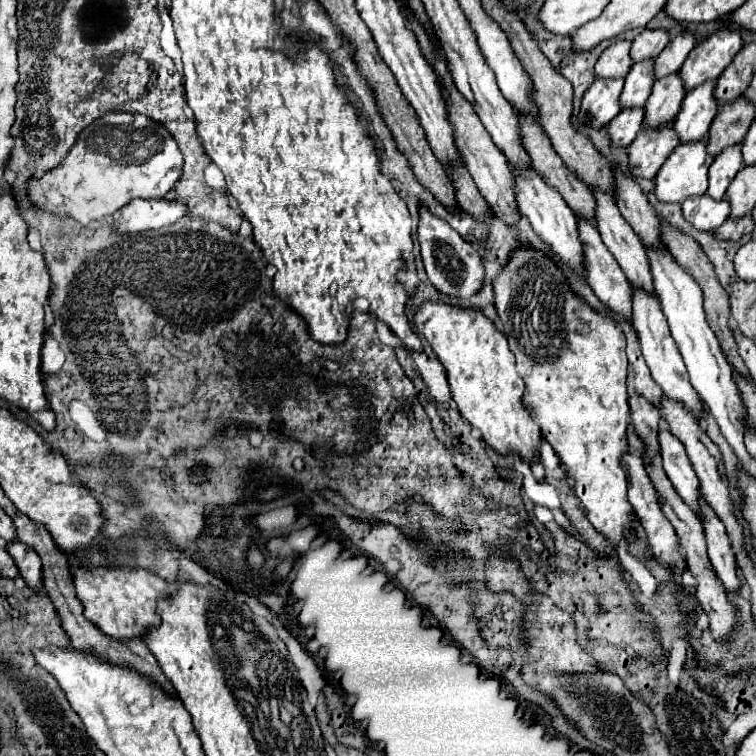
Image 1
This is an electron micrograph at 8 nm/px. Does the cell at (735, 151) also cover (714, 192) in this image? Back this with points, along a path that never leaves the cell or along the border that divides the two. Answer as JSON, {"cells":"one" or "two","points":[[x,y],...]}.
{"cells":"one","points":[[714,169]]}

